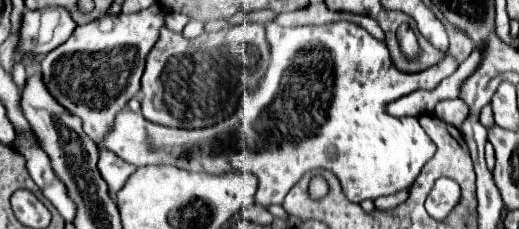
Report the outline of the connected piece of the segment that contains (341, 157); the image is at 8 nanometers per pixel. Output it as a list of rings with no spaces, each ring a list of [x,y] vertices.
[[[338,21],[338,23],[322,25],[322,27],[316,27],[316,25],[312,25],[312,27],[280,27],[276,23],[268,23],[266,25],[266,39],[268,39],[268,45],[270,45],[270,67],[264,73],[264,77],[260,79],[260,83],[254,89],[248,89],[248,93],[240,101],[238,111],[232,117],[216,123],[214,127],[204,127],[204,129],[172,129],[172,127],[164,127],[164,125],[154,125],[154,123],[146,121],[140,113],[134,113],[130,109],[122,109],[116,115],[116,119],[112,123],[112,129],[102,139],[100,147],[116,153],[120,159],[124,159],[126,163],[132,163],[136,167],[142,167],[142,165],[174,165],[178,169],[196,171],[196,173],[208,173],[208,175],[222,175],[222,173],[232,173],[232,171],[242,171],[242,173],[248,173],[248,175],[256,175],[258,177],[256,203],[262,205],[262,207],[282,205],[286,193],[294,187],[294,183],[304,173],[308,173],[312,169],[330,169],[330,171],[334,171],[336,177],[342,183],[342,193],[352,203],[362,203],[364,199],[372,199],[374,201],[374,199],[378,199],[382,195],[392,195],[392,193],[398,193],[402,189],[408,189],[412,185],[412,179],[416,179],[416,173],[420,173],[420,167],[424,167],[424,163],[434,155],[434,143],[430,141],[430,137],[420,127],[418,117],[392,117],[392,115],[386,113],[386,103],[390,103],[394,99],[400,99],[400,97],[404,97],[404,95],[408,95],[412,91],[418,91],[418,89],[428,89],[428,91],[434,89],[444,77],[454,73],[454,69],[458,67],[456,59],[446,55],[446,59],[442,59],[438,65],[428,67],[428,69],[424,69],[420,73],[398,71],[392,65],[392,61],[390,61],[388,49],[382,47],[382,43],[378,39],[374,39],[368,33],[364,33],[362,27],[356,27],[356,23],[348,23],[348,21]]]

